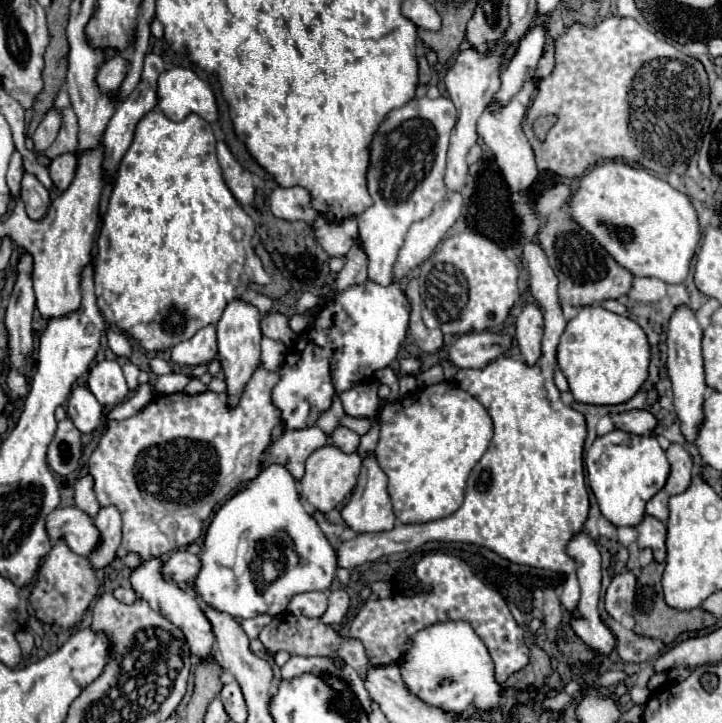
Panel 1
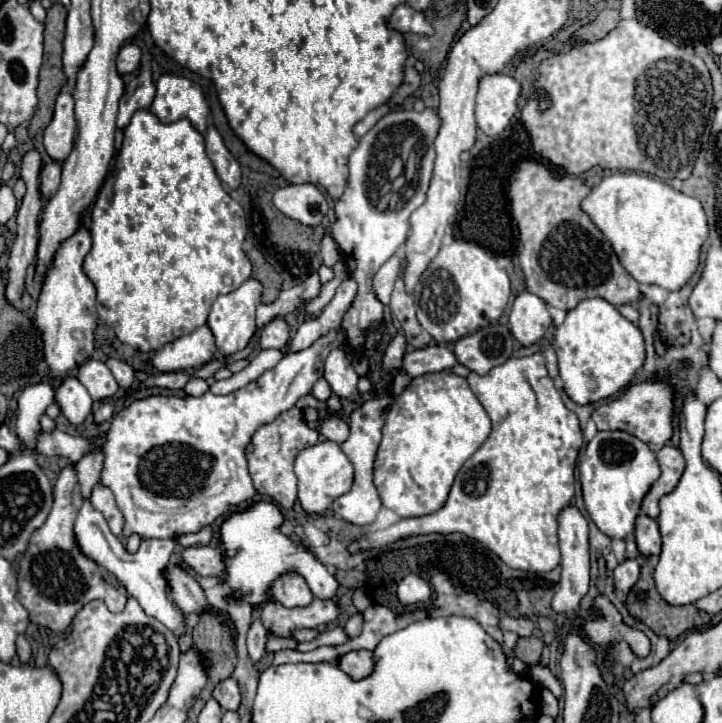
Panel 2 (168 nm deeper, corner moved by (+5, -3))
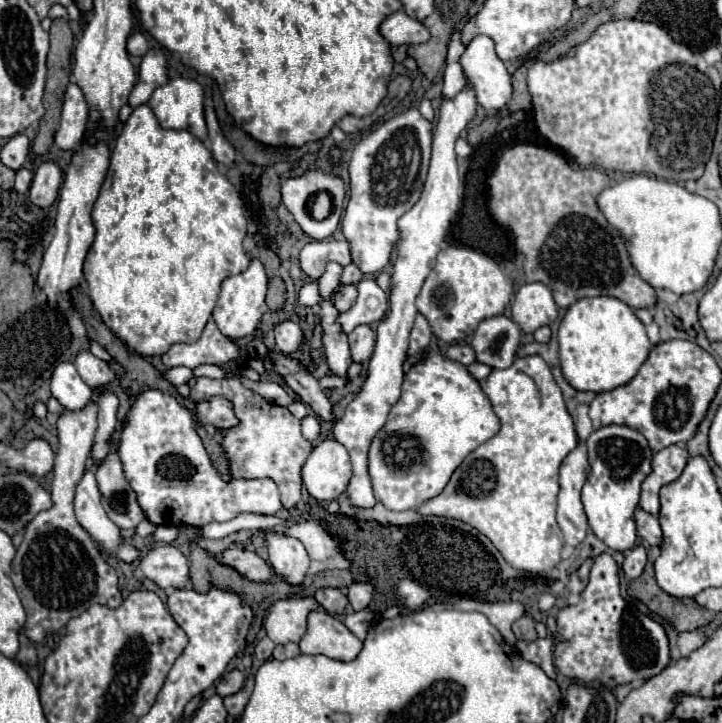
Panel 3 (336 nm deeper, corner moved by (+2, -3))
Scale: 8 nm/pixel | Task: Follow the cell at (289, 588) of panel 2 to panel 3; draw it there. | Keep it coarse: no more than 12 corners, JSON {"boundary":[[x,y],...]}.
{"boundary":[[273,531],[265,547],[277,579],[301,587],[309,555],[297,539]]}

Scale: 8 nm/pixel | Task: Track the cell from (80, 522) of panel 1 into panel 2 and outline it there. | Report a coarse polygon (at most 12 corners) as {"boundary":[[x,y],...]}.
{"boundary":[[84,501],[74,531],[82,553],[106,567],[146,615],[176,635],[184,615],[162,575],[174,539],[128,553]]}

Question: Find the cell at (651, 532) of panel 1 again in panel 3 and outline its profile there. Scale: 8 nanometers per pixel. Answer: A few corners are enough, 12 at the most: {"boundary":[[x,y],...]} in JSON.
{"boundary":[[643,509],[635,511],[639,537],[661,545],[659,519]]}

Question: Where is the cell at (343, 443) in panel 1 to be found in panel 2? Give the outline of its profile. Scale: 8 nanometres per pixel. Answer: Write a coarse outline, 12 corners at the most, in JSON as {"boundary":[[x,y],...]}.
{"boundary":[[334,413],[322,419],[320,431],[336,443],[346,441],[348,423]]}

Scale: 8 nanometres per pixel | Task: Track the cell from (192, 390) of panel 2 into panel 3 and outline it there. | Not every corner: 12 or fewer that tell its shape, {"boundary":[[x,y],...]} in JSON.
{"boundary":[[199,377],[241,421],[223,433],[231,475],[269,477],[285,509],[301,499],[313,443],[301,421],[237,379]]}

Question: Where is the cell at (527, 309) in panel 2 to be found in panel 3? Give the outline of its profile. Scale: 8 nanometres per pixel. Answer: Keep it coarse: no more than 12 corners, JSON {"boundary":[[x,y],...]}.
{"boundary":[[523,285],[513,321],[523,333],[557,319],[549,287]]}

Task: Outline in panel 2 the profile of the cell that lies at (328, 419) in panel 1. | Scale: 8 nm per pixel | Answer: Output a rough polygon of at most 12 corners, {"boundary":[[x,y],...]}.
{"boundary":[[326,379],[312,387],[312,395],[318,401],[326,401],[332,389]]}

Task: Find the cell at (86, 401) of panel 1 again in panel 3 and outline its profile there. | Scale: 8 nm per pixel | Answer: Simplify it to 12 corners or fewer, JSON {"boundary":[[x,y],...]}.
{"boundary":[[61,363],[51,393],[67,411],[91,401],[73,363]]}

